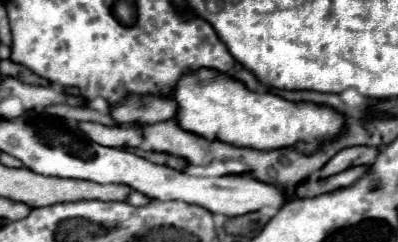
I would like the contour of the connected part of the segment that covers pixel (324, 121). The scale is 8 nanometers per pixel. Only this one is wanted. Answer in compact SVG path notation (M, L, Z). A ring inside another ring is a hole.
M207 68L183 76L175 88L173 98L179 104L175 118L183 130L195 132L207 140L219 138L235 146L259 150L297 146L301 152L311 154L323 140L335 138L343 132L343 118L327 106L307 102L293 104L269 92L251 92L237 80L231 80L229 74L219 74Z

